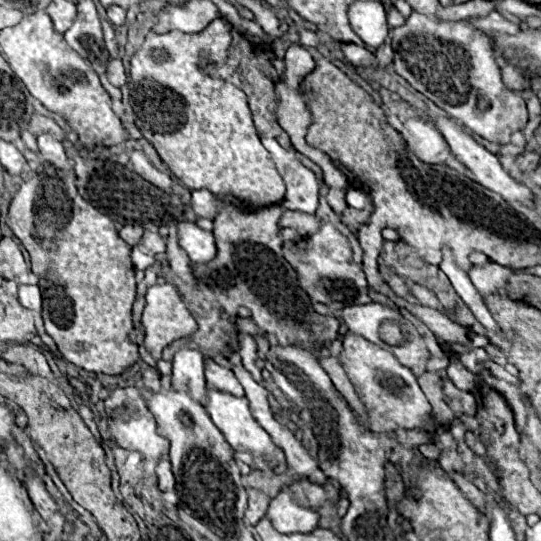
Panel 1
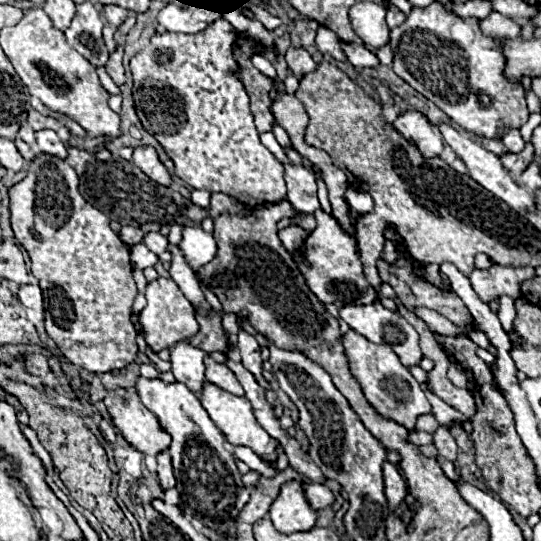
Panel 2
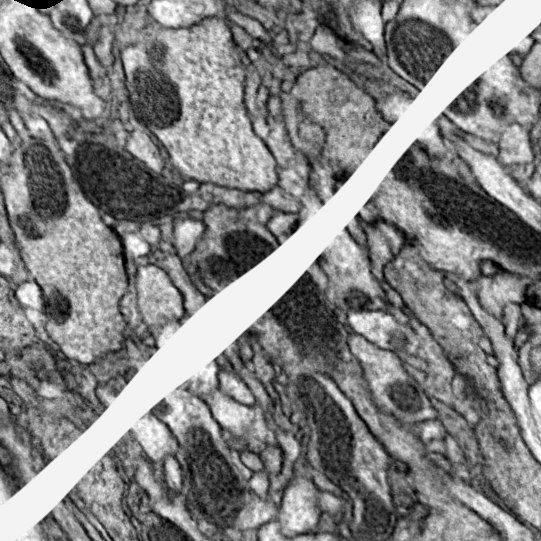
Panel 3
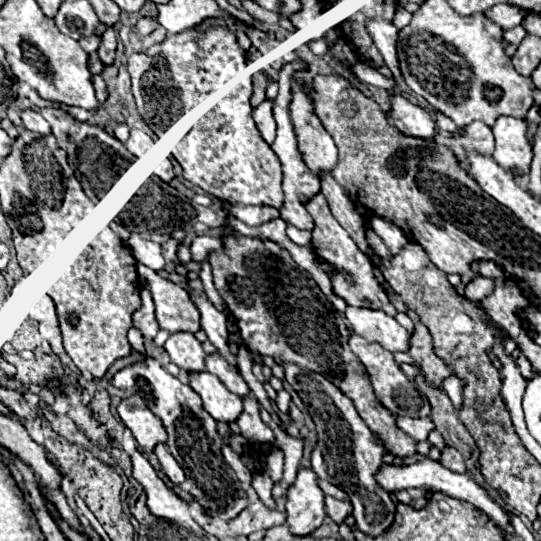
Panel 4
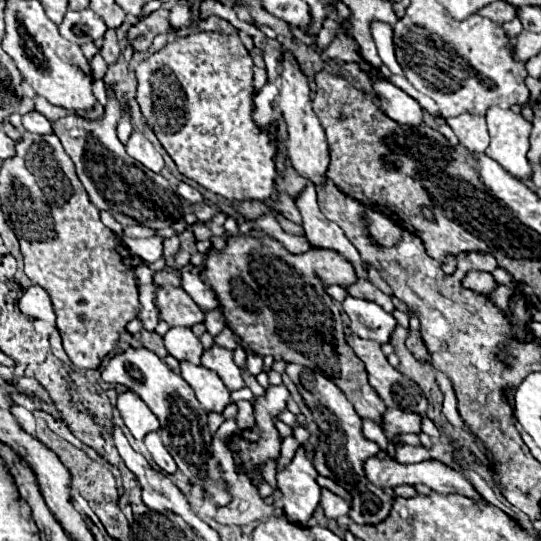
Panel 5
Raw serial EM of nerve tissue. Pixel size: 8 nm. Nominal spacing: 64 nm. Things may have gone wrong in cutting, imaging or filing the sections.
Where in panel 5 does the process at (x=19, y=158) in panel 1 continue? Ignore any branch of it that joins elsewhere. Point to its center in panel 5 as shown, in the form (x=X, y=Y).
(x=3, y=147)

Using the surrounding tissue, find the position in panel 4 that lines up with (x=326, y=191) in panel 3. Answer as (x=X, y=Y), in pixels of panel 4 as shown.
(x=341, y=208)

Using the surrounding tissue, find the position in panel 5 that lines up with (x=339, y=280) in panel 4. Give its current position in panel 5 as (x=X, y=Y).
(x=334, y=274)

